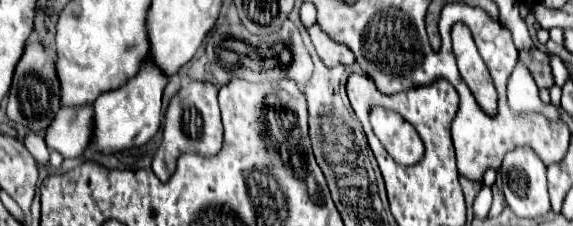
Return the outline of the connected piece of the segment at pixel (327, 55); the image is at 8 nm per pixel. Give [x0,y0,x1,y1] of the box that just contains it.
[309,22,355,66]

